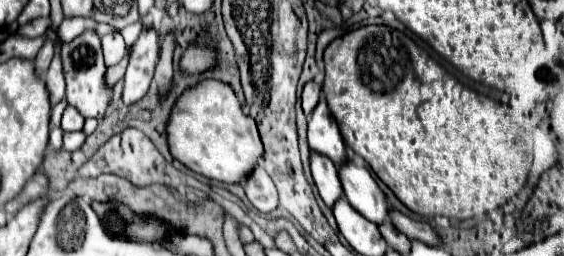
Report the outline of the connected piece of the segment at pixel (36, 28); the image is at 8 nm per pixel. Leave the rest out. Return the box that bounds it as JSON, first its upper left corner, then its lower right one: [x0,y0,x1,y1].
[19,17,51,37]

